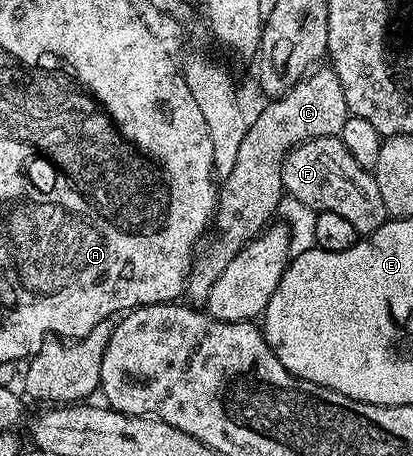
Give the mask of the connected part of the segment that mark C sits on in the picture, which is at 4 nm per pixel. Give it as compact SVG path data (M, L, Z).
M327 64L312 70L289 92L266 104L268 106L255 119L250 119L241 148L237 148L233 170L218 187L213 219L216 234L212 233L206 239L207 247L205 242L194 255L191 271L187 274L185 294L192 298L192 303L206 303L213 284L217 284L217 276L225 272L225 264L241 253L243 247L276 217L279 203L285 197L282 164L287 154L311 138L342 135L343 125L349 117L341 80L337 80L335 71Z

